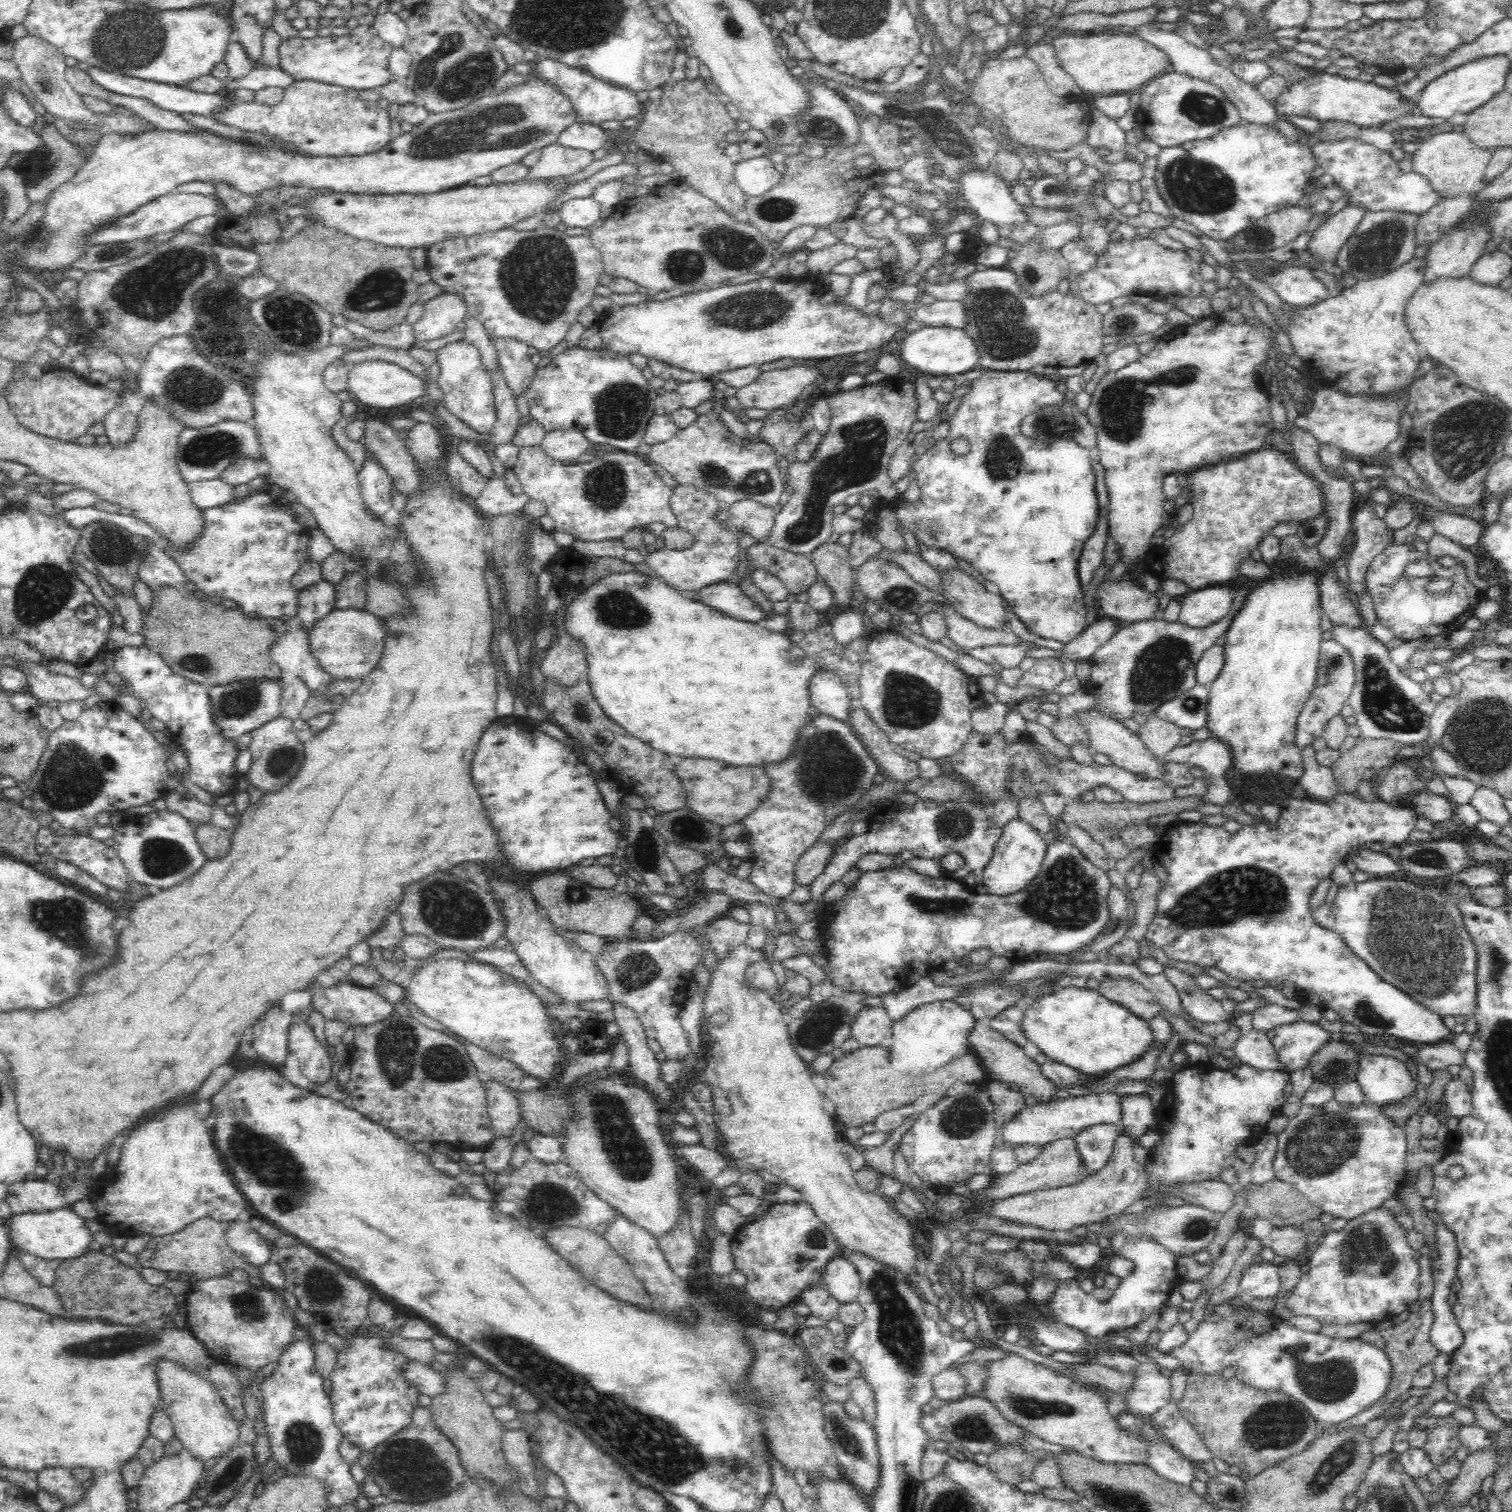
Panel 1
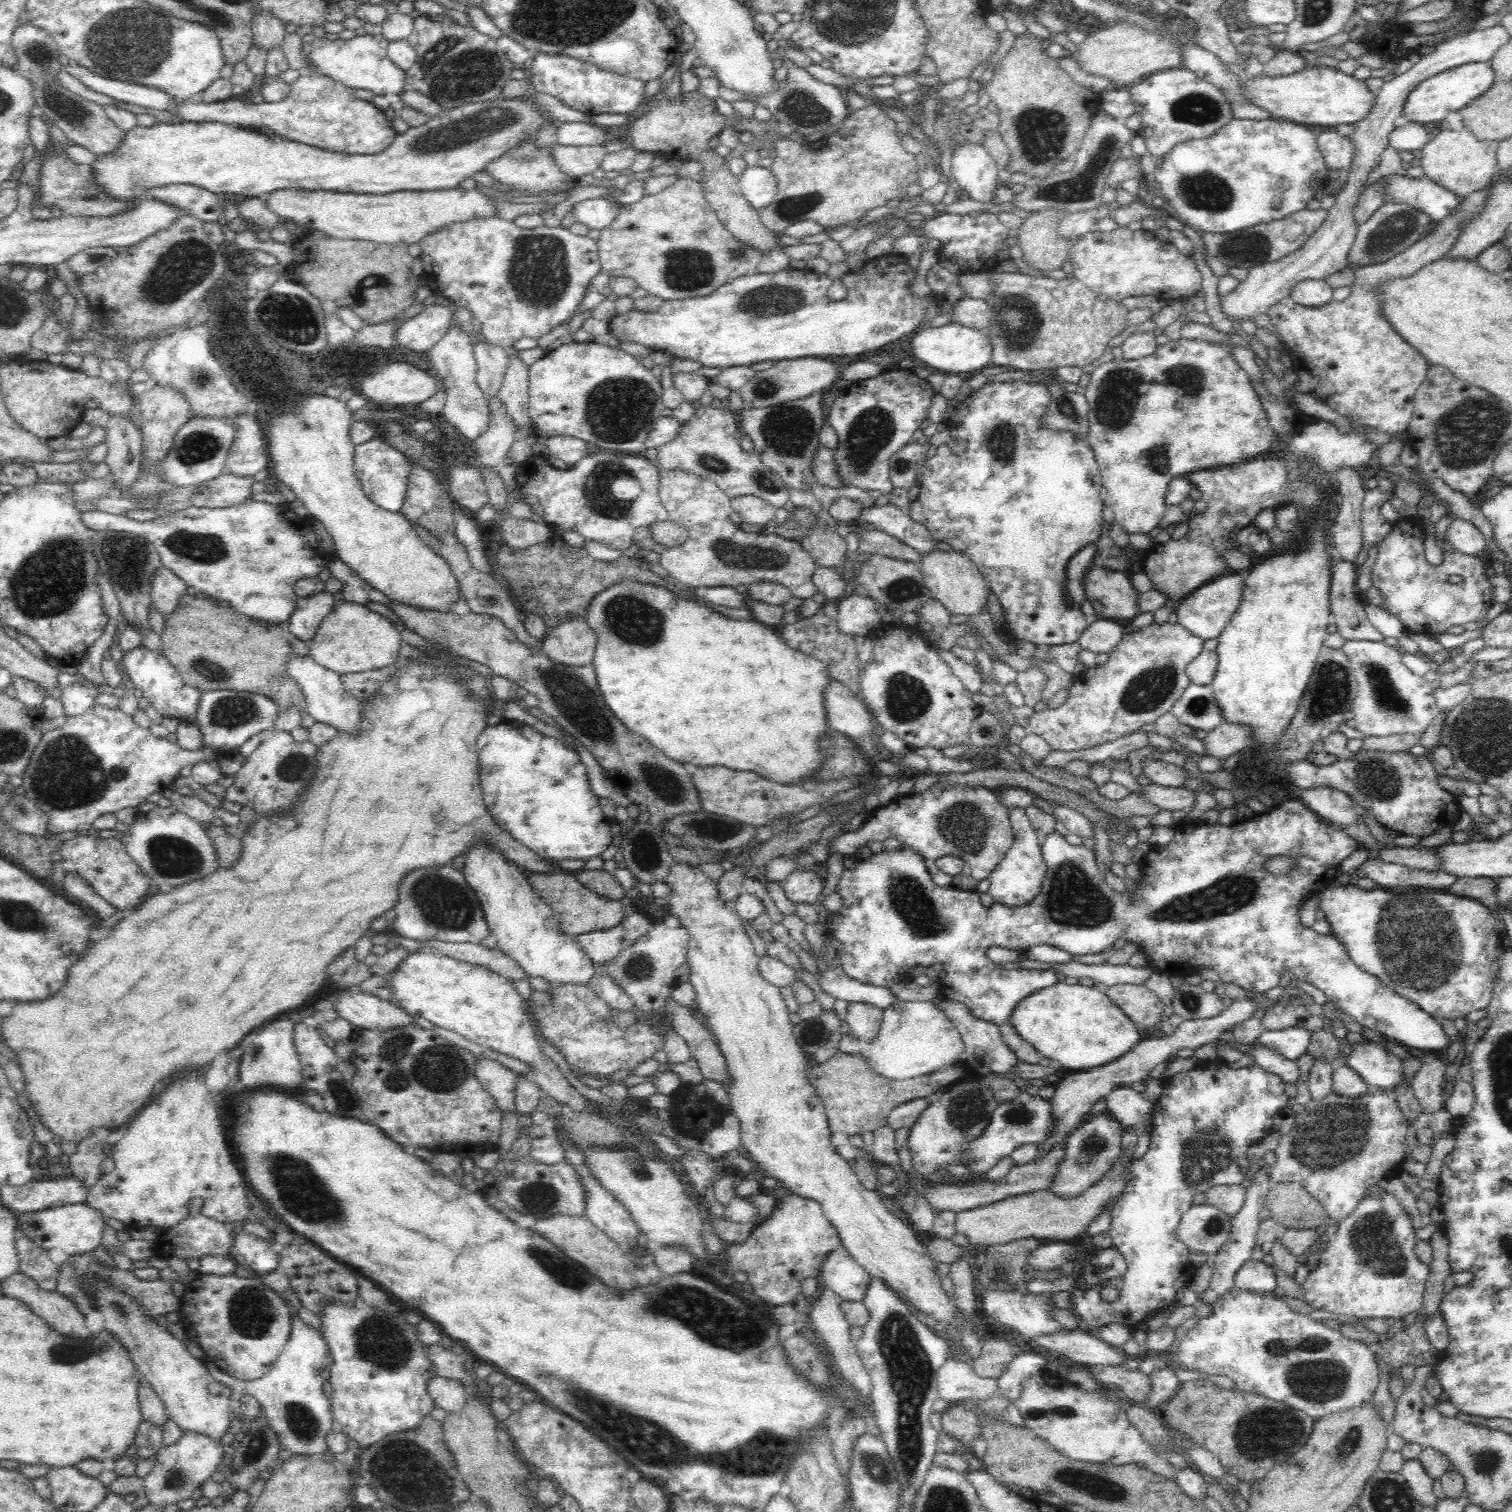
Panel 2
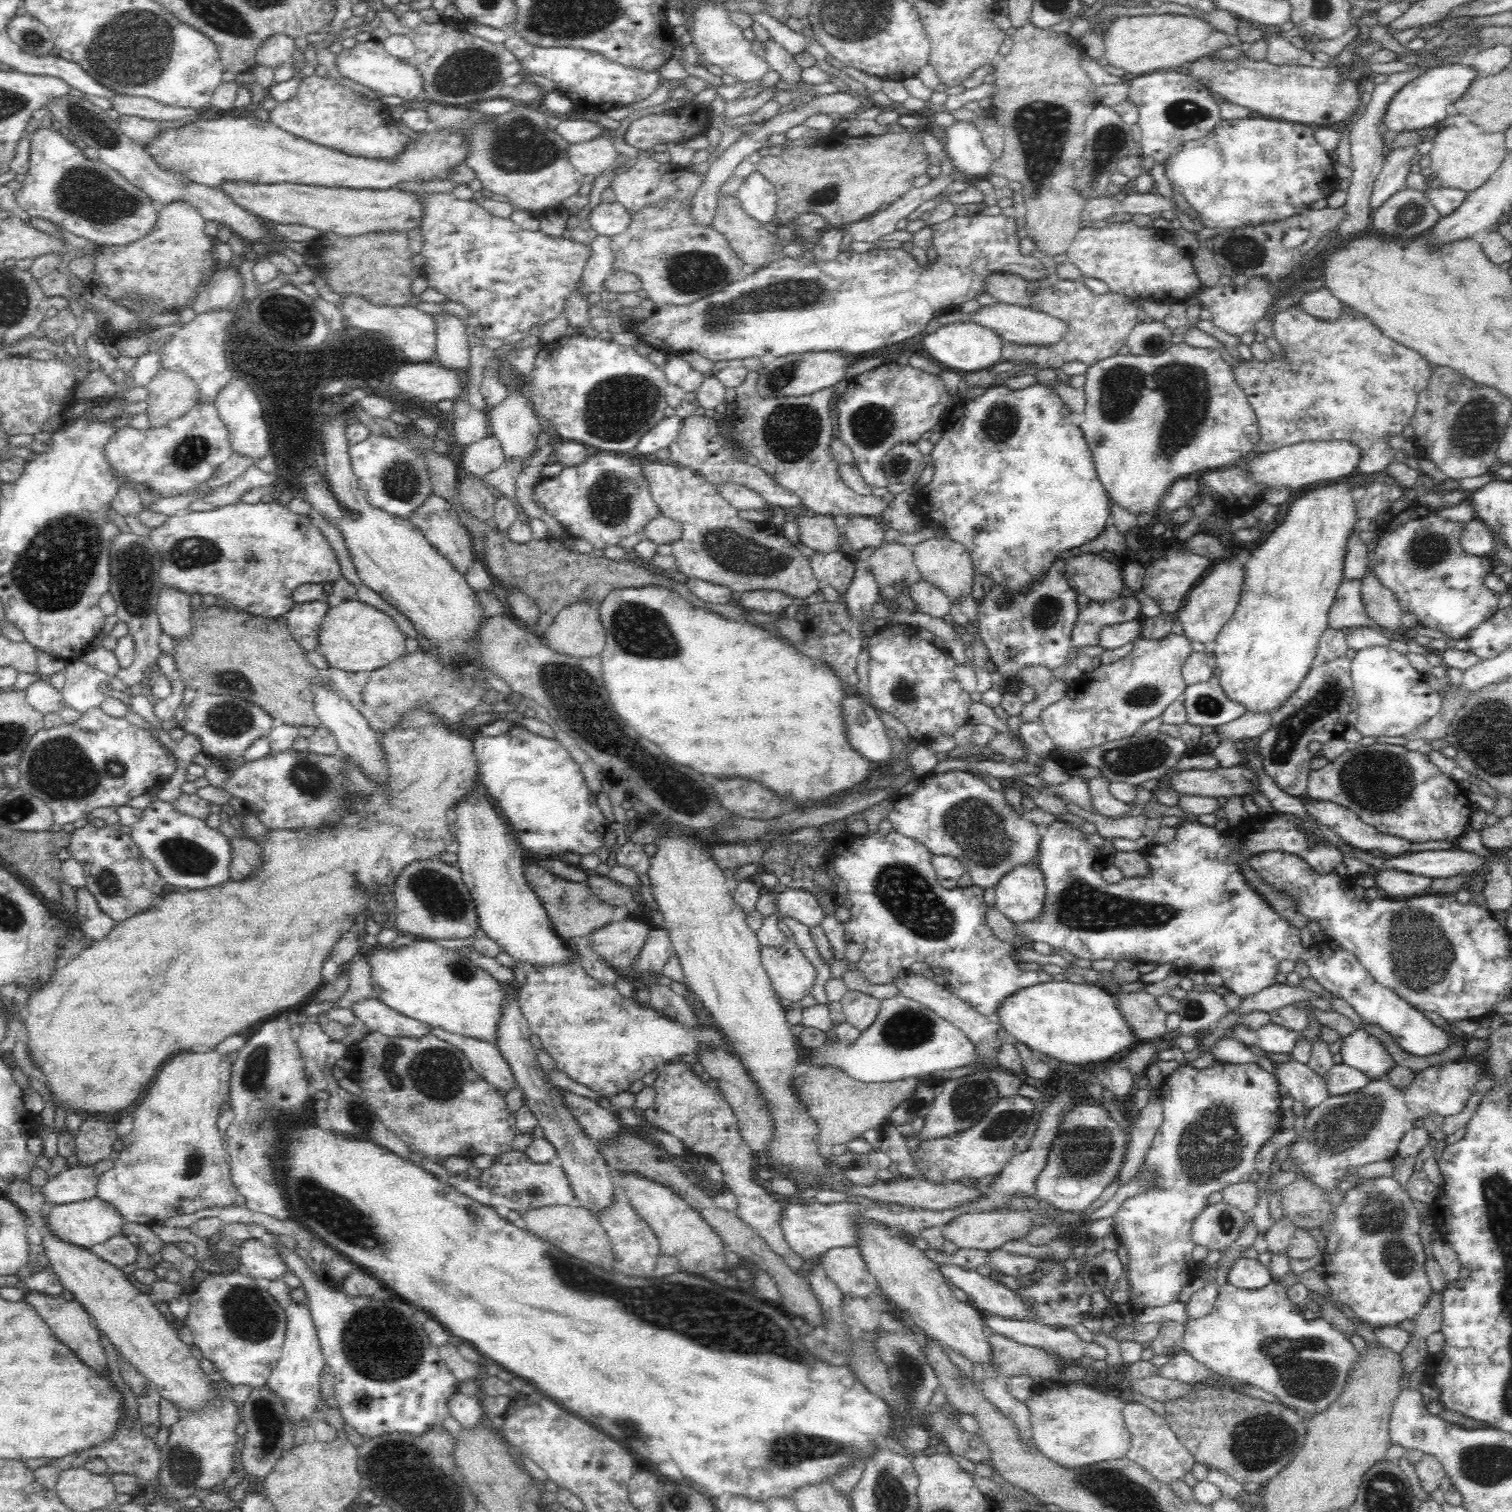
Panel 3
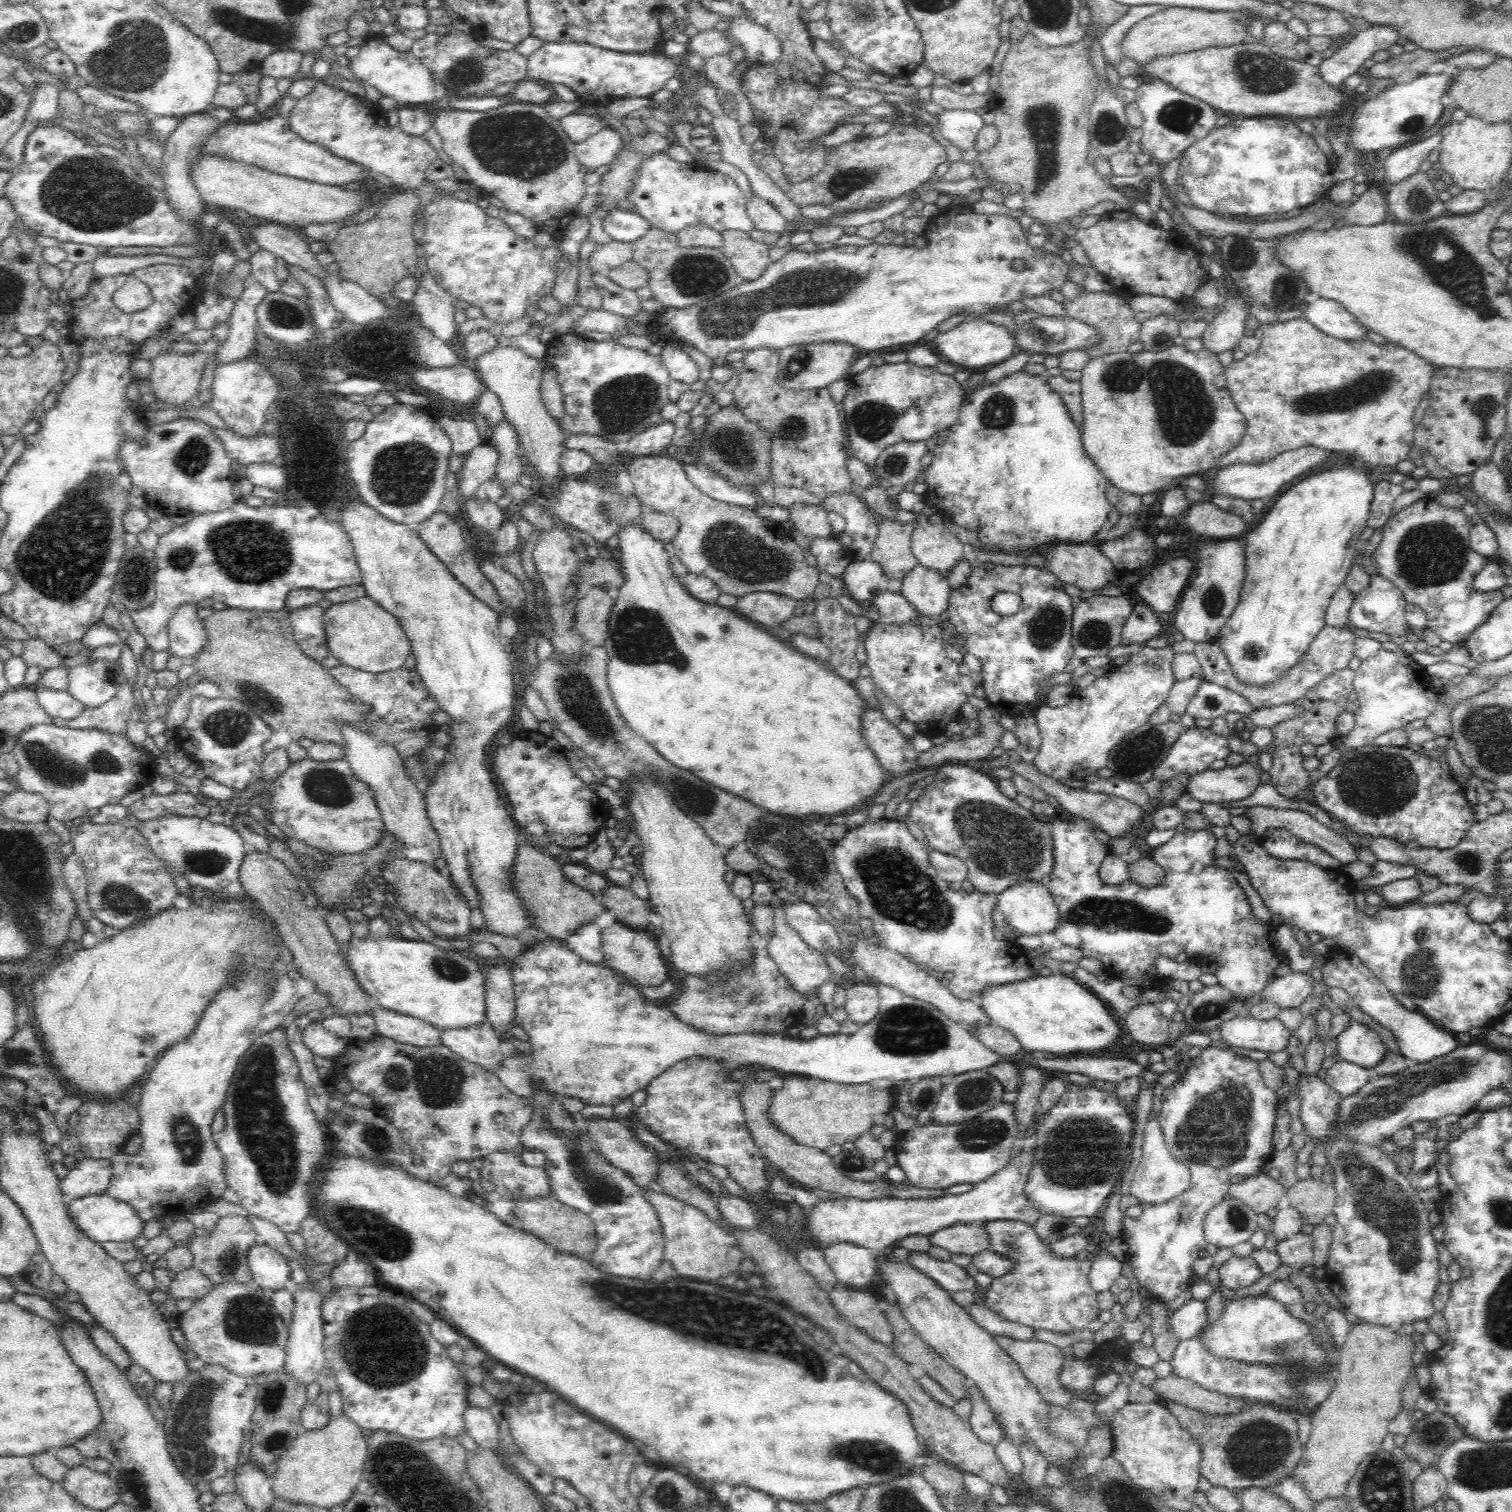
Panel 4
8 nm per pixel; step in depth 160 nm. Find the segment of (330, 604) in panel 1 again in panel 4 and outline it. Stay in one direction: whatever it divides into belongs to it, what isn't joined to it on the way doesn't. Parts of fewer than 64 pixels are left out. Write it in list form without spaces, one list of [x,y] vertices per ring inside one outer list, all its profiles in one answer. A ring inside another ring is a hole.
[[[318,604],[289,611],[288,618],[297,645],[312,660],[321,663],[328,656],[328,643],[324,633],[325,609]]]

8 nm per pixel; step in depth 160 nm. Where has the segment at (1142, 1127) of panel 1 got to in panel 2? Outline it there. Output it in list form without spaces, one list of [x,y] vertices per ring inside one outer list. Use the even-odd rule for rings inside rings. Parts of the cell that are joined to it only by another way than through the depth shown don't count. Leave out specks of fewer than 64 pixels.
[[[1116,1087],[1105,1101],[1107,1112],[1126,1130],[1137,1131],[1143,1120],[1153,1112],[1153,1102],[1132,1087]]]

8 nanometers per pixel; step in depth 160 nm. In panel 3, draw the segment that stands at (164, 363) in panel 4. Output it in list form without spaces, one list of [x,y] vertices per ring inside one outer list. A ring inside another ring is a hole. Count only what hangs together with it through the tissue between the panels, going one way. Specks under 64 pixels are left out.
[[[159,370],[146,387],[150,428],[164,428],[192,410],[198,402],[196,385],[182,373]]]

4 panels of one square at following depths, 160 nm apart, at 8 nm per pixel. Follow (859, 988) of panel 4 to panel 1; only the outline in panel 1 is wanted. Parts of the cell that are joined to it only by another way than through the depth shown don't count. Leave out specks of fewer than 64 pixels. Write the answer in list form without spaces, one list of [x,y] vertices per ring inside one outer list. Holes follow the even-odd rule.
[[[871,1007],[862,1011],[851,1026],[851,1038],[862,1047],[880,1047],[892,1036],[893,1020],[886,1009]]]

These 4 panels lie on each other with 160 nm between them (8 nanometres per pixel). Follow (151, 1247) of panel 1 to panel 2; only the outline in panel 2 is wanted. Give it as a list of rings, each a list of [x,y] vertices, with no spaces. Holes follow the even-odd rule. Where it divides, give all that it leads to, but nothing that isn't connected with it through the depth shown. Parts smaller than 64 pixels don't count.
[[[202,1214],[188,1215],[180,1224],[174,1225],[169,1229],[165,1229],[158,1238],[155,1239],[154,1256],[162,1258],[166,1248],[172,1248],[172,1252],[182,1261],[202,1260],[210,1256],[218,1256],[219,1258],[234,1258],[233,1248],[234,1233],[226,1230],[223,1222],[215,1218],[208,1218]]]

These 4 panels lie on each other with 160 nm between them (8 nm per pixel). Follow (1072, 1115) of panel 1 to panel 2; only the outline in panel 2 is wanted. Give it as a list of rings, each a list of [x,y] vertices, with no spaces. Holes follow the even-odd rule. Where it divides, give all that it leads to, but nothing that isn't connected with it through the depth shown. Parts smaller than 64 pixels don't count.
[[[1020,1093],[1012,1102],[999,1104],[984,1132],[967,1144],[967,1166],[975,1172],[975,1176],[986,1172],[1022,1144],[1042,1144],[1053,1133],[1056,1123],[1050,1100]]]

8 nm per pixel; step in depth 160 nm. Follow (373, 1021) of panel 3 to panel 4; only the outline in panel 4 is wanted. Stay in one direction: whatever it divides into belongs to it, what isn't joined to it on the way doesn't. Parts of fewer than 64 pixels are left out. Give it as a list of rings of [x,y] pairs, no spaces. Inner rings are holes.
[[[380,1006],[370,1009],[368,1014],[372,1015],[378,1035],[412,1046],[441,1044],[441,1031],[428,1022]]]

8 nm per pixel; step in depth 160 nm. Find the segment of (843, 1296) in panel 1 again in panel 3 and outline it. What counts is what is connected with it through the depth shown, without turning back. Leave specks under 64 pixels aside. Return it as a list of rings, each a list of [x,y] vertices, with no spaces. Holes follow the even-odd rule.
[[[857,1246],[828,1250],[819,1263],[824,1267],[826,1275],[834,1282],[834,1285],[844,1297],[866,1299],[869,1294],[879,1292],[877,1281],[867,1270]]]

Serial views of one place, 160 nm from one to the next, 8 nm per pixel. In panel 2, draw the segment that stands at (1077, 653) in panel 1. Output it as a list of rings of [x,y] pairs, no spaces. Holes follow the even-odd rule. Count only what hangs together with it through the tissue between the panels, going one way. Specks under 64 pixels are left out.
[[[1099,617],[1096,621],[1088,624],[1077,643],[1080,645],[1080,650],[1090,650],[1097,654],[1108,653],[1118,644],[1125,629],[1113,619]]]

